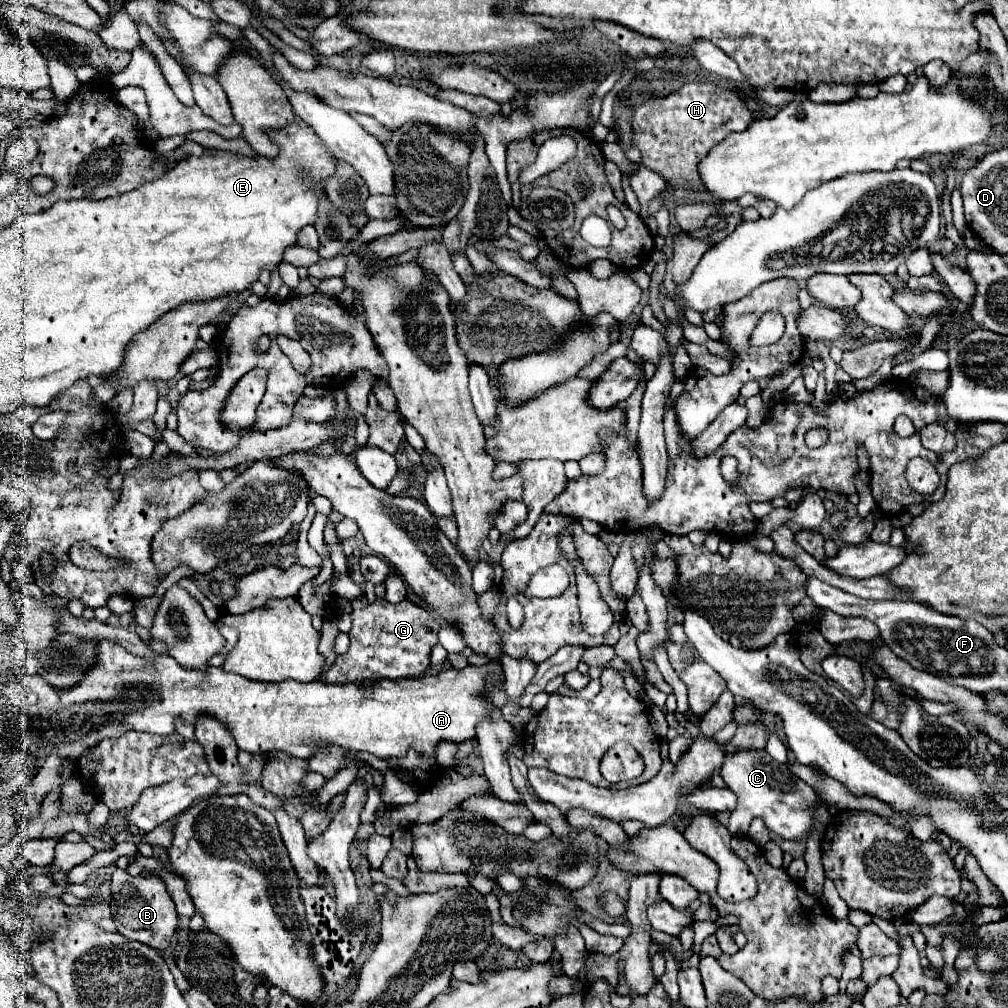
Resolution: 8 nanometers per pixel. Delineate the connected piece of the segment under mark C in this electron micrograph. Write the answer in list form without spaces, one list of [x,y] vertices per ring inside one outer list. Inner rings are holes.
[[[765,751],[737,753],[735,757],[729,757],[729,761],[721,767],[721,777],[739,799],[727,825],[733,835],[747,835],[749,821],[753,817],[761,817],[769,831],[781,835],[783,839],[797,839],[813,829],[823,831],[831,821],[829,807],[817,801],[817,793],[803,779],[793,775],[785,763],[777,763]]]

